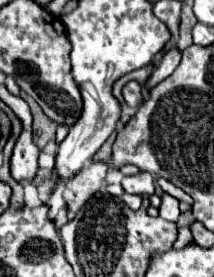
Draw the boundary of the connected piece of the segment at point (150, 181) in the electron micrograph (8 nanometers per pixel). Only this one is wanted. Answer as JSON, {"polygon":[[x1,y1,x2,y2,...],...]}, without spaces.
{"polygon":[[138,173,122,179,122,187,132,195,152,195,154,193,154,177,150,173]]}

